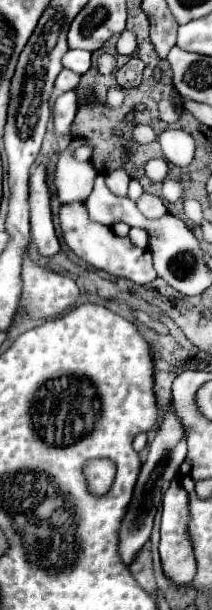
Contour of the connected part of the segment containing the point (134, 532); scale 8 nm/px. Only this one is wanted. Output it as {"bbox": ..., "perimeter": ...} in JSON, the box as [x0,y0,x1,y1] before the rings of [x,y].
{"bbox":[118,410,186,566],"perimeter":[[[172,410],[170,414],[166,414],[166,418],[164,418],[154,442],[150,444],[148,460],[140,468],[132,500],[130,500],[128,510],[126,510],[126,514],[122,518],[122,524],[120,524],[118,554],[120,554],[120,560],[126,566],[132,564],[132,560],[136,558],[140,548],[148,542],[150,532],[152,532],[152,524],[154,524],[154,516],[156,516],[156,510],[158,510],[160,500],[162,500],[162,486],[178,474],[178,468],[184,462],[184,458],[186,458],[186,436],[184,436],[182,422],[176,418],[176,414]]]}

